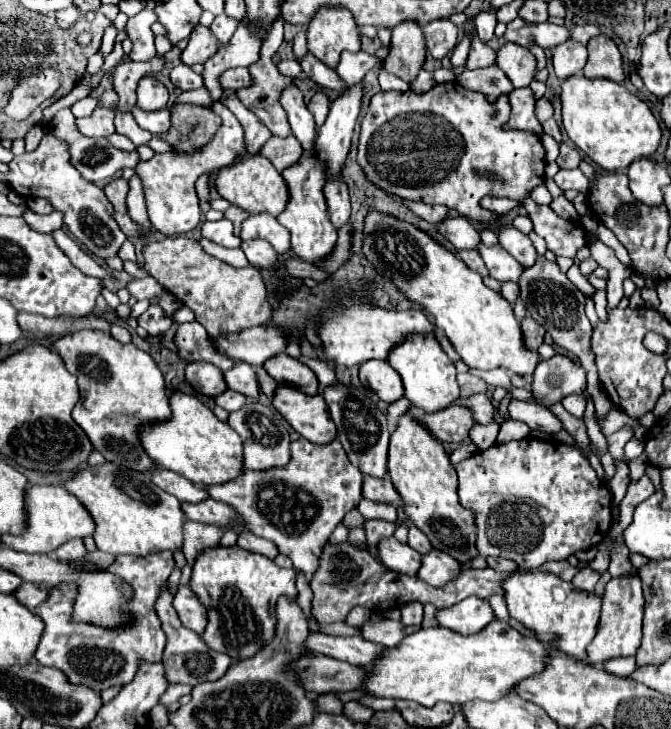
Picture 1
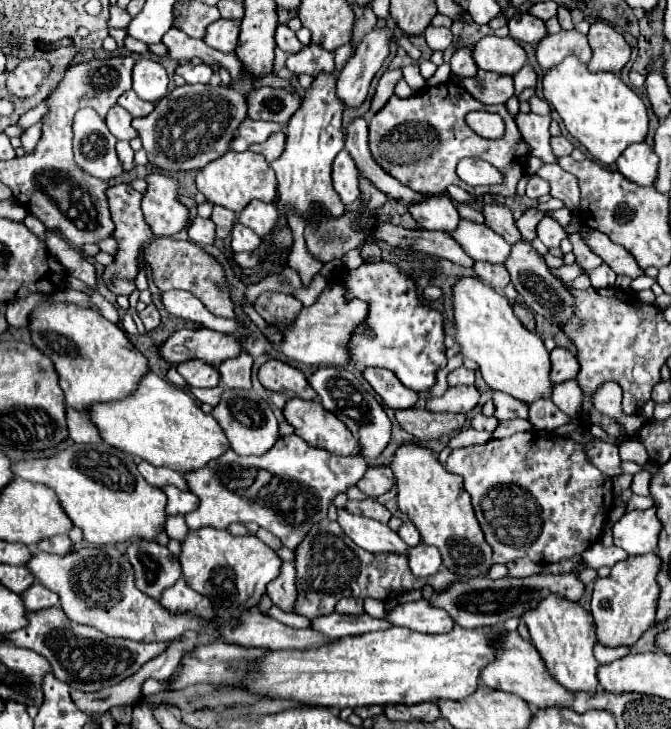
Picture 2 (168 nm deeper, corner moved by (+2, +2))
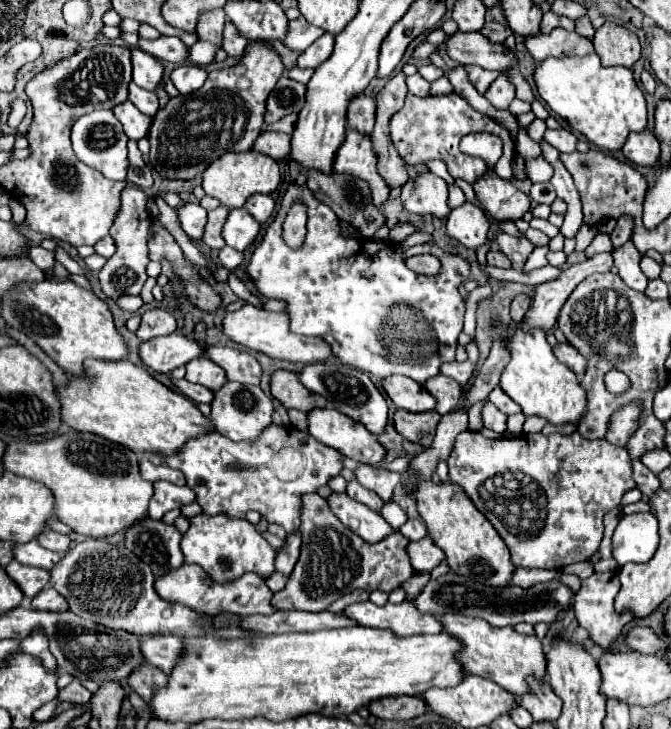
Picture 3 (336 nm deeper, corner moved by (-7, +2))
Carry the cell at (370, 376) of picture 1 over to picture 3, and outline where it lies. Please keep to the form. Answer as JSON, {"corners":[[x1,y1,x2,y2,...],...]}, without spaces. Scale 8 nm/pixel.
{"corners":[[391,375,391,377,383,379,383,389,399,409,415,411,415,413,435,409,433,395,423,385,409,381,409,377]]}

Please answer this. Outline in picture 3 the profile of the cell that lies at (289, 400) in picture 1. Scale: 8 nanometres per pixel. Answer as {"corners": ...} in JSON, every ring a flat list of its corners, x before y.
{"corners":[[311,409,307,413,309,433,323,445,337,449,341,455,375,465,385,457,385,449,379,445,359,421,343,415,337,409]]}

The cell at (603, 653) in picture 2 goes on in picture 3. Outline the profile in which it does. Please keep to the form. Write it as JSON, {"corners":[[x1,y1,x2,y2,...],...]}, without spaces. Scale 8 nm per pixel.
{"corners":[[609,571,609,573,593,573,589,579,581,581,581,589,575,595,575,617,579,621,579,625,583,629,587,629,589,639,603,651,613,649,615,641,621,637,623,627,633,621,631,613,623,613,617,615,613,609,613,599,619,593,619,577,617,571]]}

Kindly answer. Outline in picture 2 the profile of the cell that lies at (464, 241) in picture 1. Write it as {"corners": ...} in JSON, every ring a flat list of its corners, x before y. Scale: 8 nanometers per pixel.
{"corners":[[448,193,424,195,422,201,410,203,408,211,422,229,432,229,432,231,452,231,456,229,460,219]]}

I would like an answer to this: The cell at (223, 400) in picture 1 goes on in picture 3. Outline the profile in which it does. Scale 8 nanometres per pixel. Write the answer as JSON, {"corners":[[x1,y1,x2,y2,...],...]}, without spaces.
{"corners":[[173,379,173,383,179,387,179,391,185,395,185,397,189,397,191,401,195,401,195,403,209,403,209,401,213,401,213,397,215,397,215,393,213,391,209,391,207,387,203,387,203,385,193,385,193,383,189,383,187,379,181,379,181,381,175,381]]}

